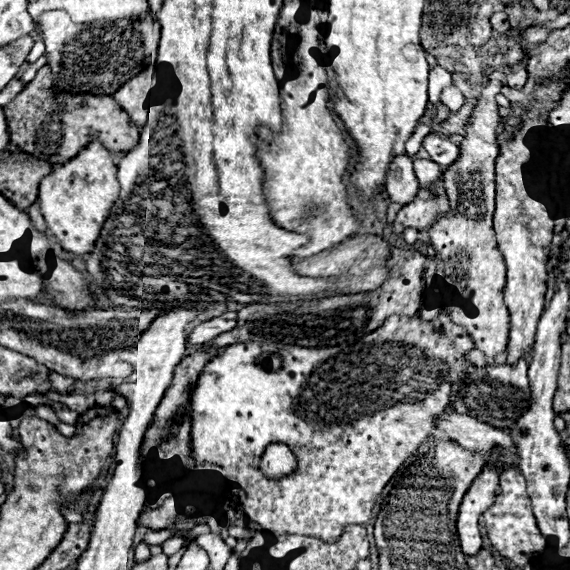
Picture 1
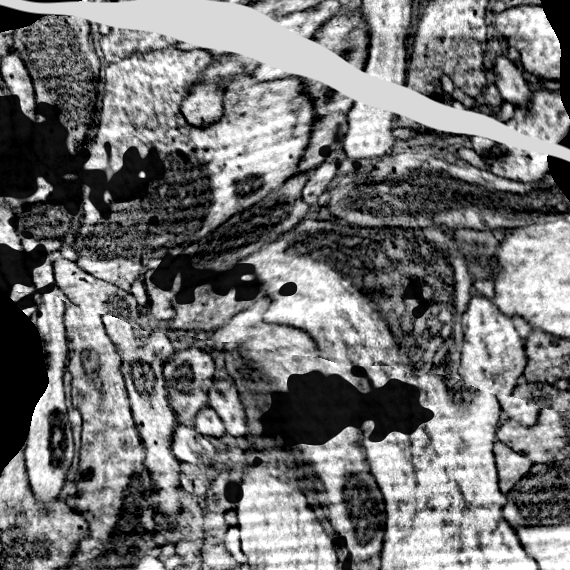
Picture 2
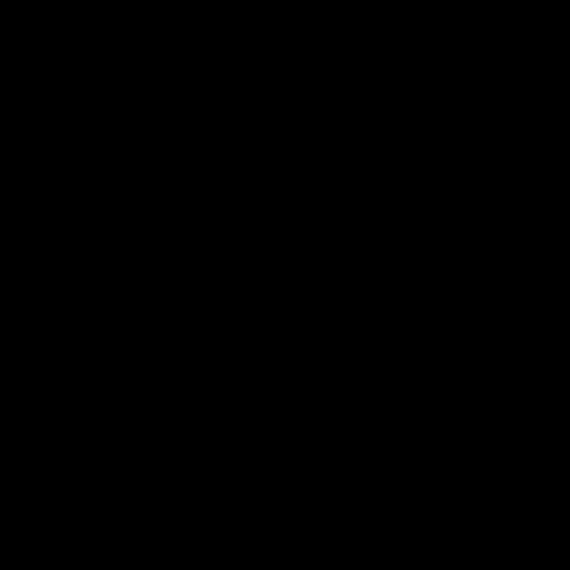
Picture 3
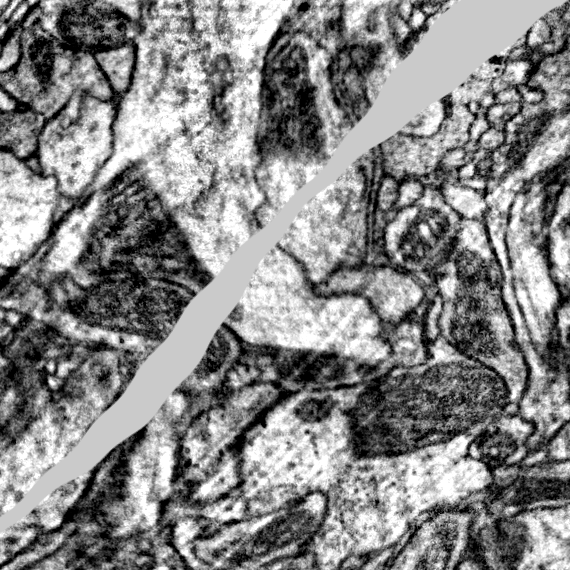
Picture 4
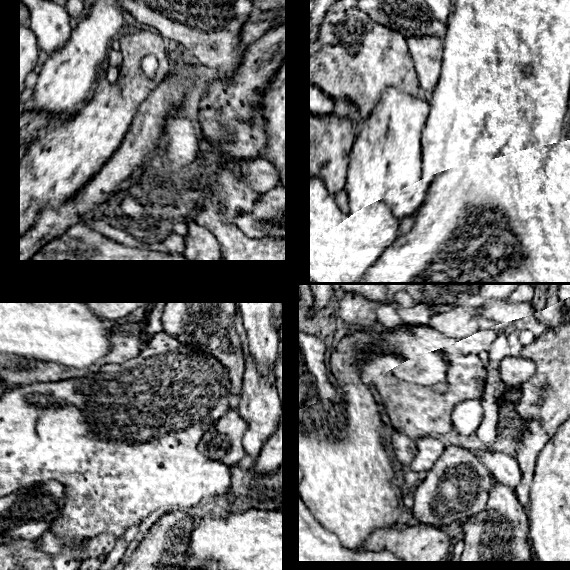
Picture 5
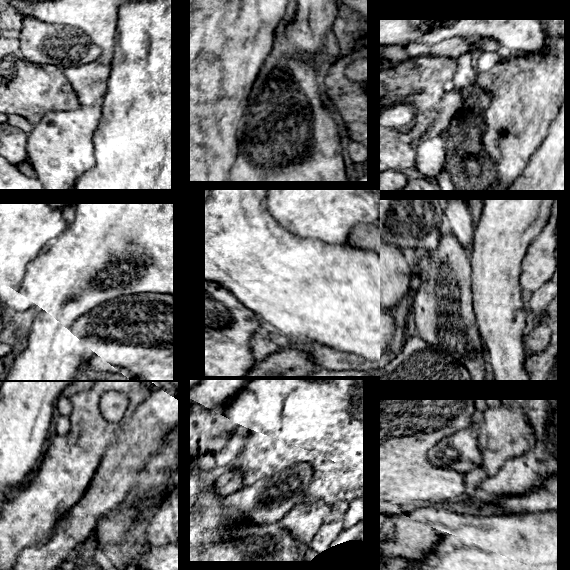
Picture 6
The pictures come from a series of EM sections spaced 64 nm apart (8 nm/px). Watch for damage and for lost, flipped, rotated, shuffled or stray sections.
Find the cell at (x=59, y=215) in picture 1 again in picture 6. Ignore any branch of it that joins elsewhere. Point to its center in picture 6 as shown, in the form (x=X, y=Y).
(x=61, y=150)

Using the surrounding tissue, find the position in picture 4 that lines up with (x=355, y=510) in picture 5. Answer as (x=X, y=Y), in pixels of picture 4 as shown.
(x=326, y=243)

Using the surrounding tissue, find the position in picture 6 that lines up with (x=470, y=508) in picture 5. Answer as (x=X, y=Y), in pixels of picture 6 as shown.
(x=419, y=240)

